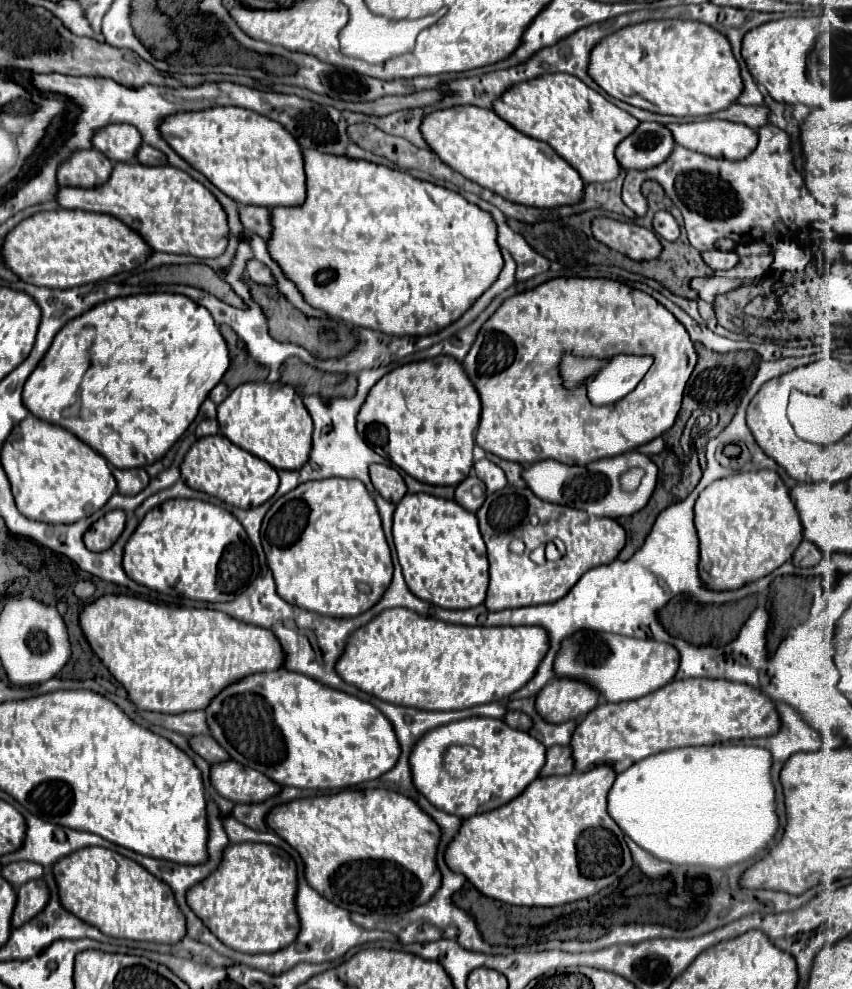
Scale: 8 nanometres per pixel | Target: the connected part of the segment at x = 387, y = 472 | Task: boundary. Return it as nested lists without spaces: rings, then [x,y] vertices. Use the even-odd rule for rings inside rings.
[[[371,464],[369,472],[371,472],[373,486],[387,502],[397,504],[407,494],[407,486],[395,468],[387,464]]]

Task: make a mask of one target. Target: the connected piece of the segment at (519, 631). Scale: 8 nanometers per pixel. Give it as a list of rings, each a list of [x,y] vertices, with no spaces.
[[[389,608],[347,638],[335,670],[347,684],[391,704],[419,710],[463,710],[487,702],[505,702],[515,690],[523,688],[545,658],[547,644],[545,630],[537,626],[459,626],[425,618],[407,608]]]

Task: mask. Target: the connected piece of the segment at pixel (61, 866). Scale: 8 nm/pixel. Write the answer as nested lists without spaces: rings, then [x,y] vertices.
[[[99,846],[81,848],[53,864],[59,900],[73,916],[99,928],[105,936],[175,944],[185,936],[185,918],[167,884],[149,876],[137,862]]]

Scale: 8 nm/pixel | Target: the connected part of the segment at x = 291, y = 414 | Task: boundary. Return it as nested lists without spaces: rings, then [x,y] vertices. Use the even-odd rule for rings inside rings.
[[[245,382],[217,406],[219,432],[235,446],[259,456],[277,470],[301,468],[311,452],[311,416],[293,386],[281,382]]]

